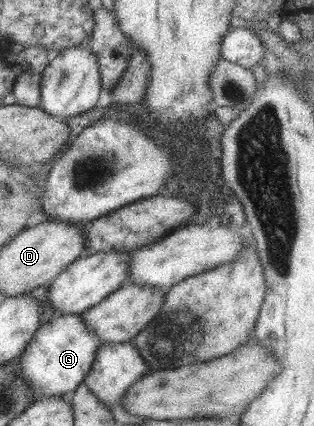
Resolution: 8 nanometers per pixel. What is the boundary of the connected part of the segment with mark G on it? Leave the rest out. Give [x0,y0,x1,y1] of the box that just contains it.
[18,314,100,400]

